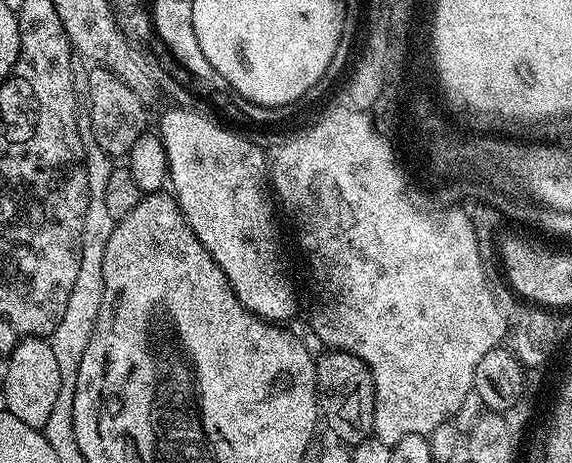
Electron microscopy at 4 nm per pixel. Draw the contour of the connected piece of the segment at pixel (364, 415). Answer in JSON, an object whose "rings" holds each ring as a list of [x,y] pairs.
{"rings":[[[336,350],[322,351],[322,356],[316,357],[317,366],[317,403],[323,424],[334,432],[336,439],[345,446],[356,446],[359,442],[370,439],[373,436],[373,423],[375,422],[375,386],[373,375],[367,365],[355,354],[339,352]]]}

